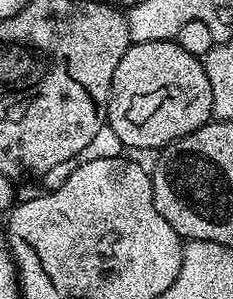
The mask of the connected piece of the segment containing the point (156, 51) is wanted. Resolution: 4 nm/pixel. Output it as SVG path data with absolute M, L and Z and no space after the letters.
M175 40L168 42L135 42L129 45L127 52L123 52L123 60L119 60L119 64L115 68L115 76L111 84L111 96L109 97L109 112L107 115L107 126L113 134L125 146L134 146L137 150L153 150L156 151L162 146L168 146L169 143L187 136L191 132L195 132L199 127L204 126L206 122L213 118L213 101L211 100L211 80L207 80L207 72L202 59L191 56L191 52L183 52L183 48L179 48L179 44Z

